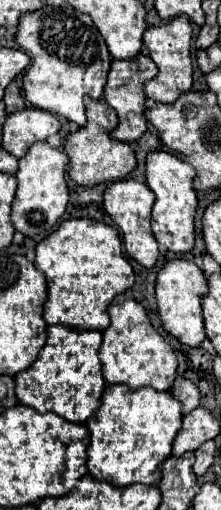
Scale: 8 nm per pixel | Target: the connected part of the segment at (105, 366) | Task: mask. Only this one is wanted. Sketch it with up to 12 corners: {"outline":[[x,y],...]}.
{"outline":[[118,295],[102,333],[106,383],[170,391],[178,359],[146,309]]}

